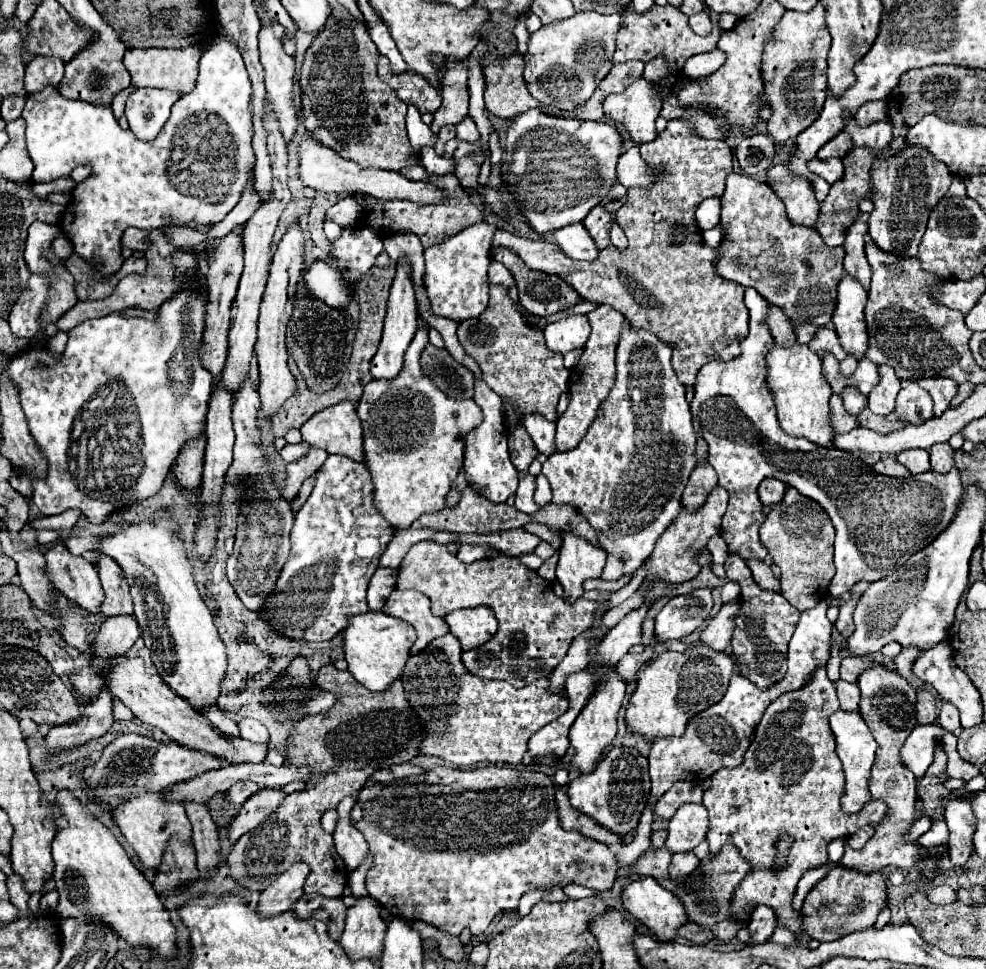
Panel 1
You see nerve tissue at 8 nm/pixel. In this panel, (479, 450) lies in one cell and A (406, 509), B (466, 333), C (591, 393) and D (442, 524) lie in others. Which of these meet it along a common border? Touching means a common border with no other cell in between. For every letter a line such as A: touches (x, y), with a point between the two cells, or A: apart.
A: touches (471, 428)
B: touches (492, 389)
C: apart
D: touches (490, 500)

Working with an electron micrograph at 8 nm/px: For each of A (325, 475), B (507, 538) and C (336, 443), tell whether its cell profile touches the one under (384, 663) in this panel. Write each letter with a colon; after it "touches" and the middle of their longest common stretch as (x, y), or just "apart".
A: touches (351, 616)
B: apart
C: apart

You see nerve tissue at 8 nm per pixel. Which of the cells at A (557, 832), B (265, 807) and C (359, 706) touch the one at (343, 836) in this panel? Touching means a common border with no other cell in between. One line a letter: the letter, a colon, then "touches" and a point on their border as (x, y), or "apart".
A: touches (356, 827)
B: apart
C: touches (338, 853)

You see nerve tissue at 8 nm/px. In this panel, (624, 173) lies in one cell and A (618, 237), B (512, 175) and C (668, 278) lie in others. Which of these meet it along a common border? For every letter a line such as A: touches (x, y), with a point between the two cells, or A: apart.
A: apart
B: touches (616, 165)
C: touches (644, 160)

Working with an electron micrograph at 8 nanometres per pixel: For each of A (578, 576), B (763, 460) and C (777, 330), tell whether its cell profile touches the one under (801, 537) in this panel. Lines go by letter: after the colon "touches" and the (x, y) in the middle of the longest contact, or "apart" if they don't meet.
A: apart
B: touches (833, 527)
C: apart

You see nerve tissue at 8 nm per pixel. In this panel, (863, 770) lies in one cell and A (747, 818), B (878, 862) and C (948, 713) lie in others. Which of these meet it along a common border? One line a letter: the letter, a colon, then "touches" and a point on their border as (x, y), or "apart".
A: touches (842, 770)
B: touches (874, 753)
C: apart

